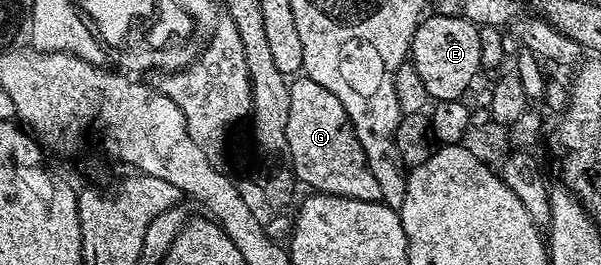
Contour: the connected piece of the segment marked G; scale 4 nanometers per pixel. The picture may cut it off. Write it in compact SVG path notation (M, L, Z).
M307 77L294 78L289 83L289 92L291 93L291 110L287 116L285 132L289 146L287 159L292 166L293 174L302 184L306 183L309 189L314 192L323 195L338 195L355 201L380 203L379 184L375 182L375 177L367 165L363 145L359 145L359 141L355 137L353 126L343 105L339 105L339 97L335 97L335 93L323 89L323 85L319 85L319 81L311 81Z

